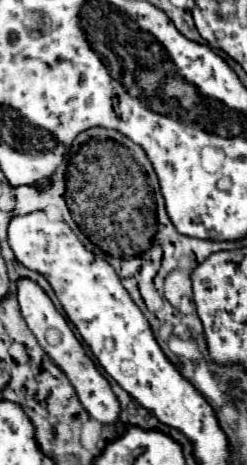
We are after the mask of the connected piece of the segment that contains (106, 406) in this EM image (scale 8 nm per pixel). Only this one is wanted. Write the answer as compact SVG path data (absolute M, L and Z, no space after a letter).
M20 279L18 281L18 303L20 303L20 309L22 309L22 317L26 319L30 331L36 335L38 343L50 355L50 359L66 373L66 377L70 379L72 387L76 389L76 395L78 395L80 403L90 413L90 417L96 419L102 425L118 423L118 417L120 417L120 401L118 401L118 397L114 395L110 383L96 369L94 361L86 355L84 347L74 337L74 333L68 327L66 319L56 311L56 307L48 299L48 295L34 281Z

